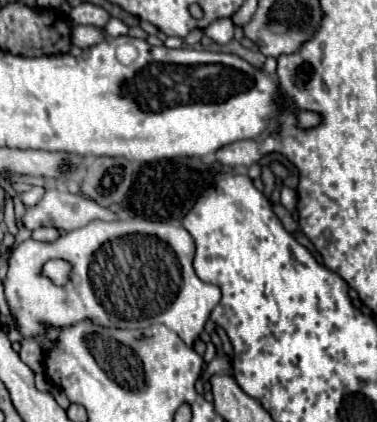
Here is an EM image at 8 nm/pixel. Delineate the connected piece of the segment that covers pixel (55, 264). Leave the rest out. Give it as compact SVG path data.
M52 259L44 265L44 271L42 271L46 277L50 277L56 285L64 285L68 281L68 273L70 273L70 265L66 261L60 261L60 259Z

